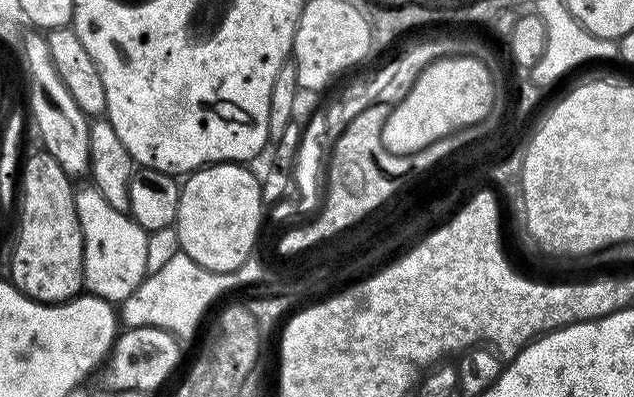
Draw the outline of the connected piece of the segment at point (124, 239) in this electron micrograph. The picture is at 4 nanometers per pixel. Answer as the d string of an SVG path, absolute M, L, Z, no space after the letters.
M92 185L78 188L74 192L74 199L76 217L83 237L84 288L92 295L112 303L120 303L138 288L148 274L148 232L126 212L112 209Z

